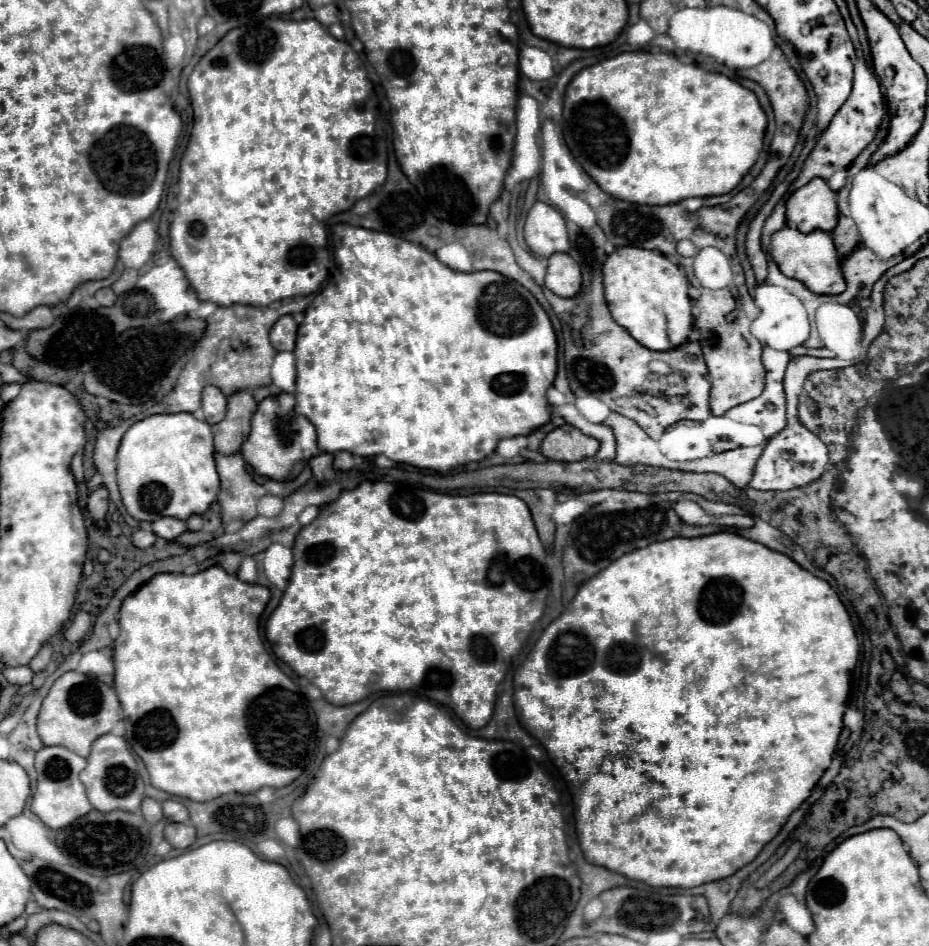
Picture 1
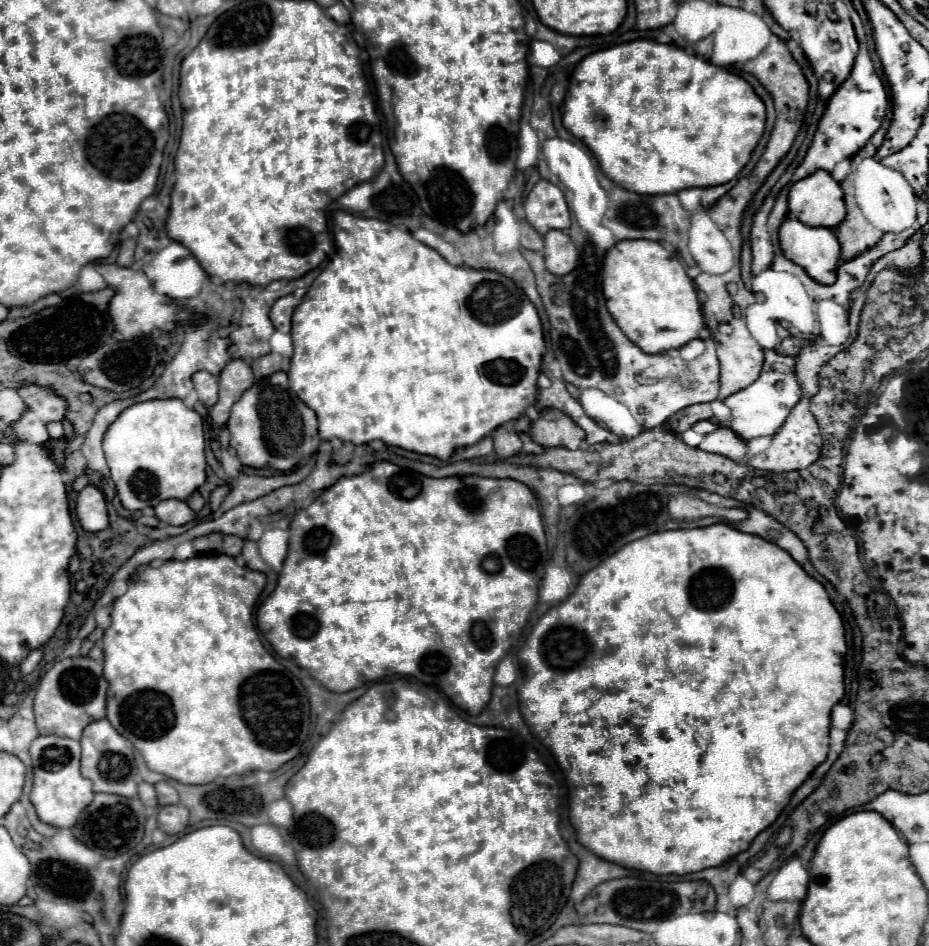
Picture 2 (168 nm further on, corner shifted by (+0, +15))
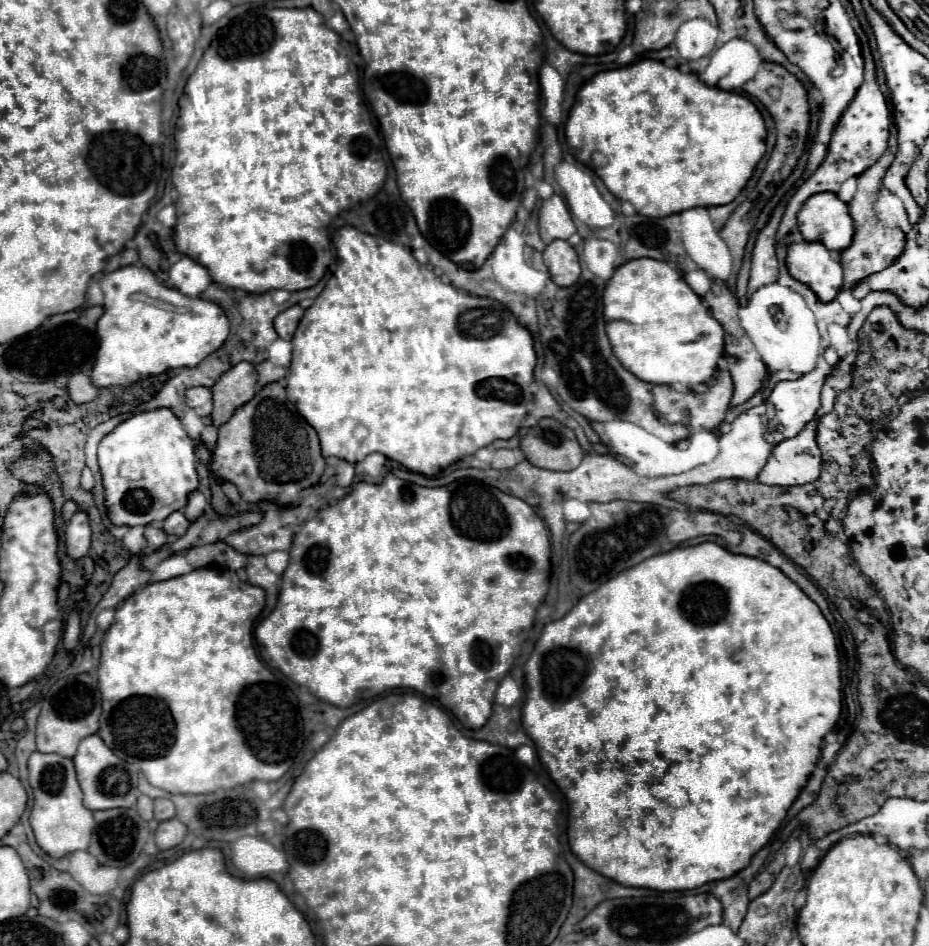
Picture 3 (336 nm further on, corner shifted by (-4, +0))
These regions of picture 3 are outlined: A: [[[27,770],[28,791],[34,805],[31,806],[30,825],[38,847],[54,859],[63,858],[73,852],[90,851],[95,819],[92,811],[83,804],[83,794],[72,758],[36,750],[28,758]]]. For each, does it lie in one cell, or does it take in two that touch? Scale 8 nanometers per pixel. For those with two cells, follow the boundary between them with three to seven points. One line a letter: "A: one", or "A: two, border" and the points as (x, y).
A: one

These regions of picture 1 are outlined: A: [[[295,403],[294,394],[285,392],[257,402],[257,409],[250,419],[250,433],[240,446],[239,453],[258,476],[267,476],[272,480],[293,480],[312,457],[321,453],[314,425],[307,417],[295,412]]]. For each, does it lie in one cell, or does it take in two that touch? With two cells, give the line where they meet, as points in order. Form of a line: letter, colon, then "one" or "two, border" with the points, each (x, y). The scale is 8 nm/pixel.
A: one

